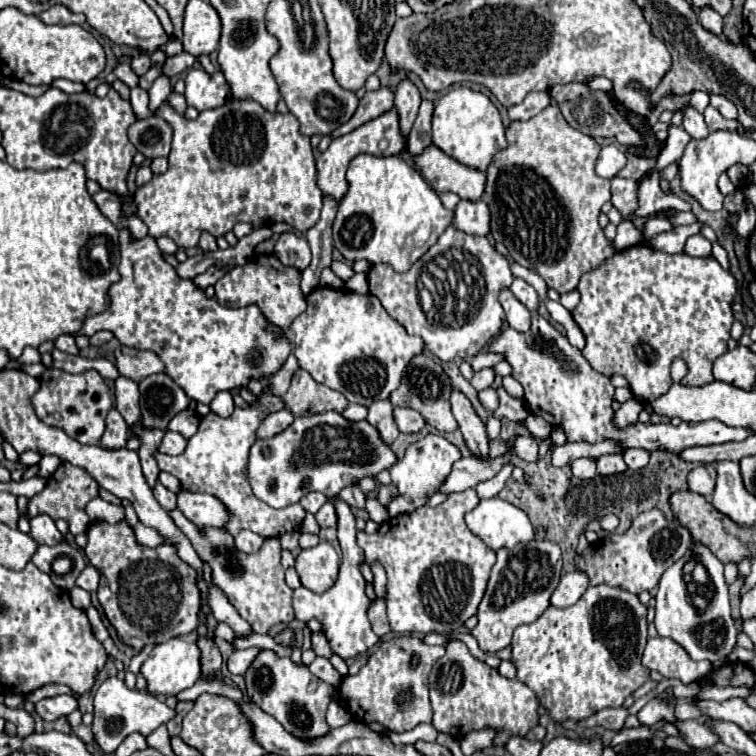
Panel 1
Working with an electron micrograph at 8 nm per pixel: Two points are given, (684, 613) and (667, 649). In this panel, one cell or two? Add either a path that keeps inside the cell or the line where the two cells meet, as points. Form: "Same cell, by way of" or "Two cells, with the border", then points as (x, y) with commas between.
Two cells, with the border (659, 636), (675, 640), (677, 644), (680, 644), (687, 651), (687, 654), (692, 659), (696, 661), (706, 660)

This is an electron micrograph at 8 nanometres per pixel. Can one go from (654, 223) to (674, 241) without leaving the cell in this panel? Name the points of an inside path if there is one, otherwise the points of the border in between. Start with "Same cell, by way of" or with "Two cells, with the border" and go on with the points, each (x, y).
Two cells, with the border (644, 237), (655, 237), (657, 236), (657, 234), (662, 234), (663, 232), (672, 232), (676, 227)

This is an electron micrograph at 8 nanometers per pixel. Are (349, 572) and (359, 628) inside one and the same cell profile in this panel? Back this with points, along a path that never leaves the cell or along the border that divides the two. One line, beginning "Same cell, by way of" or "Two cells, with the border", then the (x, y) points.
Same cell, by way of (356, 600)

